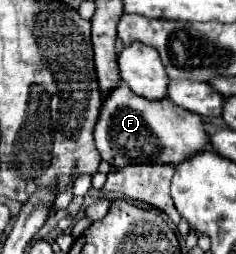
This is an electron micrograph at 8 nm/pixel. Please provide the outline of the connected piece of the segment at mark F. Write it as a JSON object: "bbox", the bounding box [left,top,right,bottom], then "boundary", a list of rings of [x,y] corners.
{"bbox":[95,81,209,167],"boundary":[[[121,81],[101,107],[101,117],[95,125],[95,143],[101,159],[105,159],[111,167],[151,163],[177,167],[185,159],[205,151],[209,147],[209,135],[197,113],[173,105],[169,99],[143,99],[135,95],[125,81]]]}

